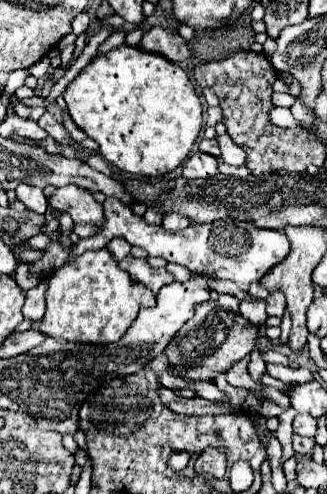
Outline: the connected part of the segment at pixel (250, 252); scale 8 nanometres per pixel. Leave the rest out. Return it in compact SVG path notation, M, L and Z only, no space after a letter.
M107 197L103 203L103 209L107 215L107 225L99 235L79 239L75 247L75 255L85 253L89 249L101 249L113 237L123 237L131 245L145 249L151 257L163 257L191 271L209 273L219 279L235 281L241 291L249 291L249 285L253 281L259 281L267 273L267 269L277 265L289 253L289 241L283 231L259 229L247 221L215 221L209 225L191 223L187 229L171 233L171 231L165 231L161 225L145 223L143 217L133 213L131 205L123 203L117 197Z

